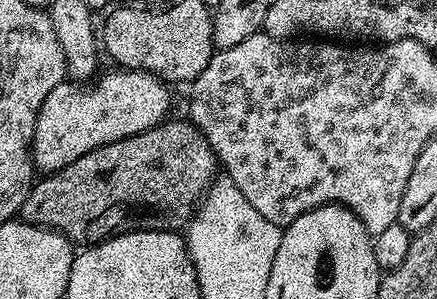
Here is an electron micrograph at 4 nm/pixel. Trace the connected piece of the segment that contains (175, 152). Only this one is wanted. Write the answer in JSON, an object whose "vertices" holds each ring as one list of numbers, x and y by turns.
{"vertices":[[168,118,158,127,93,149,73,165,44,174,40,183,32,182,18,218,60,231,75,245,102,243,126,231,182,232,217,178,214,149,194,123,183,119]]}

